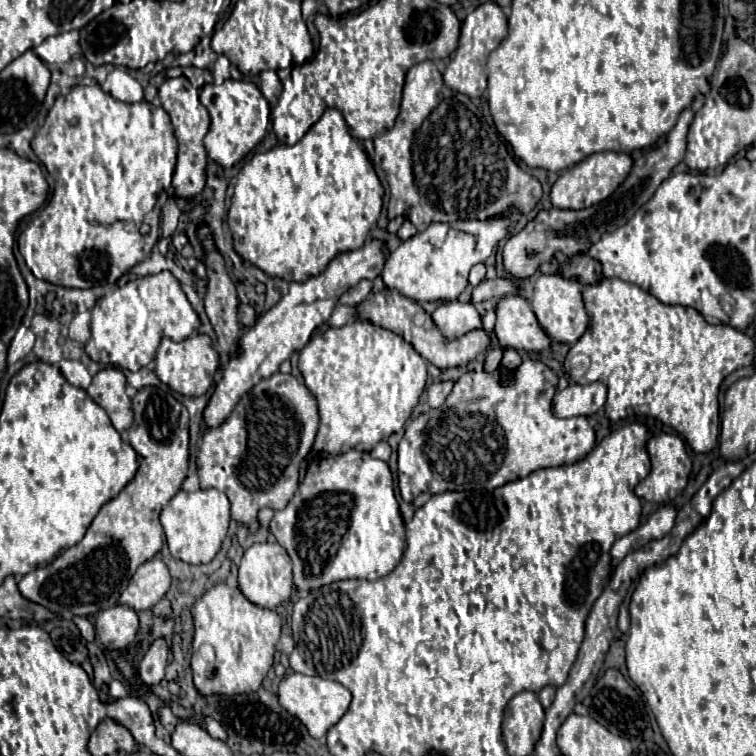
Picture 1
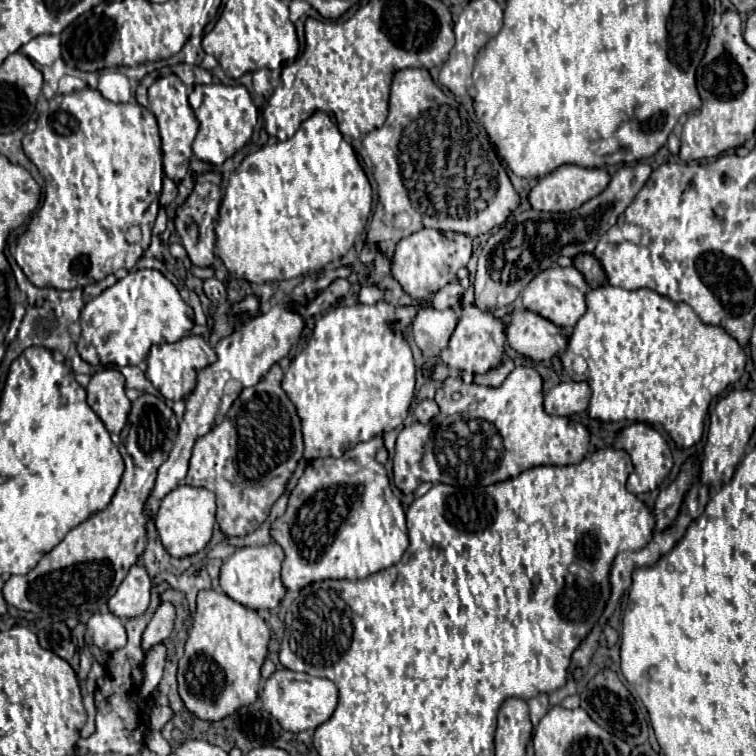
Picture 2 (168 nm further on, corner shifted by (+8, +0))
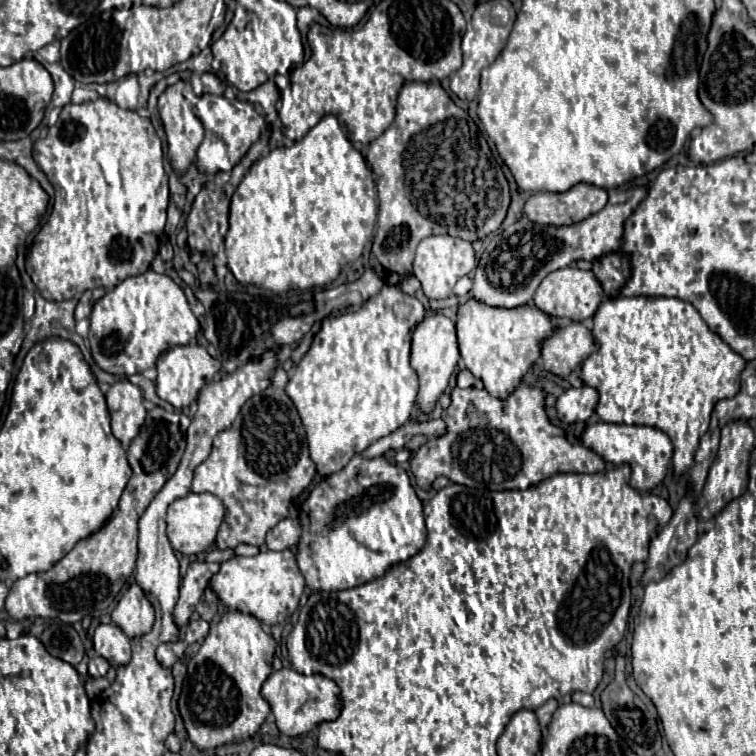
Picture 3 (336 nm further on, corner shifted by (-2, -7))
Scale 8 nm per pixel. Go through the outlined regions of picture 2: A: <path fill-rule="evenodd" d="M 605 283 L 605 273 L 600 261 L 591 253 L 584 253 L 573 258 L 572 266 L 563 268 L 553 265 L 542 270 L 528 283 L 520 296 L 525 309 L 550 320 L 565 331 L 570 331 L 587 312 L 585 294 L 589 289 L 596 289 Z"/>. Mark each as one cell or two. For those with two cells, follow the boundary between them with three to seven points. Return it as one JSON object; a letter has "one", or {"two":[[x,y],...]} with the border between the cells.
{"A":{"two":[[572,264],[584,278],[589,288]]}}

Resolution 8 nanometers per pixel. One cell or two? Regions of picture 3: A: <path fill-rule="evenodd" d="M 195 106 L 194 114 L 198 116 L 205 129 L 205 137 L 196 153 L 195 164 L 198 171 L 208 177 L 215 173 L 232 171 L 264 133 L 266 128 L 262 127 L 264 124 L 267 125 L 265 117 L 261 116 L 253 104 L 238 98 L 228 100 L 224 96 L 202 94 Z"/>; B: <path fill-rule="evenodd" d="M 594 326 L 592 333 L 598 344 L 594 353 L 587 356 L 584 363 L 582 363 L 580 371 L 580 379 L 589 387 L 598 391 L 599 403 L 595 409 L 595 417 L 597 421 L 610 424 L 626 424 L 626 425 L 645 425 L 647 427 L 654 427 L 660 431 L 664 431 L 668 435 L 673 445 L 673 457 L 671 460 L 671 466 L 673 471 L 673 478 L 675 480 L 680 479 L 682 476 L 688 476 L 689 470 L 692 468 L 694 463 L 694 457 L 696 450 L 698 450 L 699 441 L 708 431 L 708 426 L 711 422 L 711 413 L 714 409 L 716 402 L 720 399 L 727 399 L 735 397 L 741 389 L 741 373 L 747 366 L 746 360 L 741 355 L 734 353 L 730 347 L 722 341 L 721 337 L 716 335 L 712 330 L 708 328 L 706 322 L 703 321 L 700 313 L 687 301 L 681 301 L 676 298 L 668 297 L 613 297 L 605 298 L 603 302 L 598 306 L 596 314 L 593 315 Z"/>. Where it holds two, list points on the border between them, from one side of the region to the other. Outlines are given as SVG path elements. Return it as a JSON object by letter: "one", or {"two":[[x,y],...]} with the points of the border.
{"A":"one","B":"one"}

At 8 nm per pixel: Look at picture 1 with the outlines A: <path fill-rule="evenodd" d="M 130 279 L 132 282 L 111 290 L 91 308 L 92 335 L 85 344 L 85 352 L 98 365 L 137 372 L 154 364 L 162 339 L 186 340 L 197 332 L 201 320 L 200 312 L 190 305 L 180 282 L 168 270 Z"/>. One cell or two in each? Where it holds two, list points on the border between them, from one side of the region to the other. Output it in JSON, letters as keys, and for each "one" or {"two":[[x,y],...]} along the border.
{"A":"one"}

